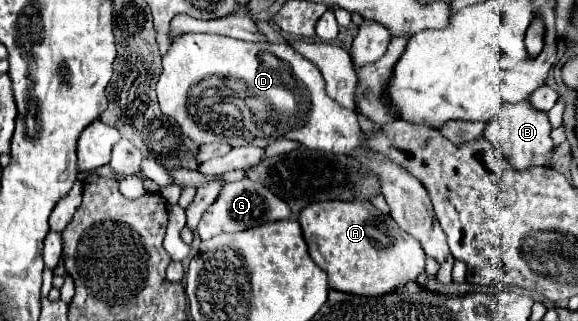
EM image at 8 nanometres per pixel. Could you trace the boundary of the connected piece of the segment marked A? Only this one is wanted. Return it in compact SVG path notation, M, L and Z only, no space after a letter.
M368 200L312 202L302 208L298 222L312 260L328 274L330 288L358 296L382 296L424 272L426 254L418 240L402 232Z

